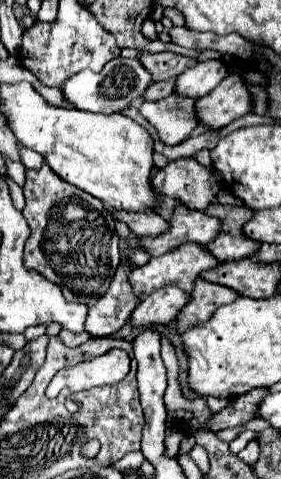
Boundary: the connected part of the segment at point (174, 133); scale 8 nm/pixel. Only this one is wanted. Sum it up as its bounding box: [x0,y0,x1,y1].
[139,93,199,145]

